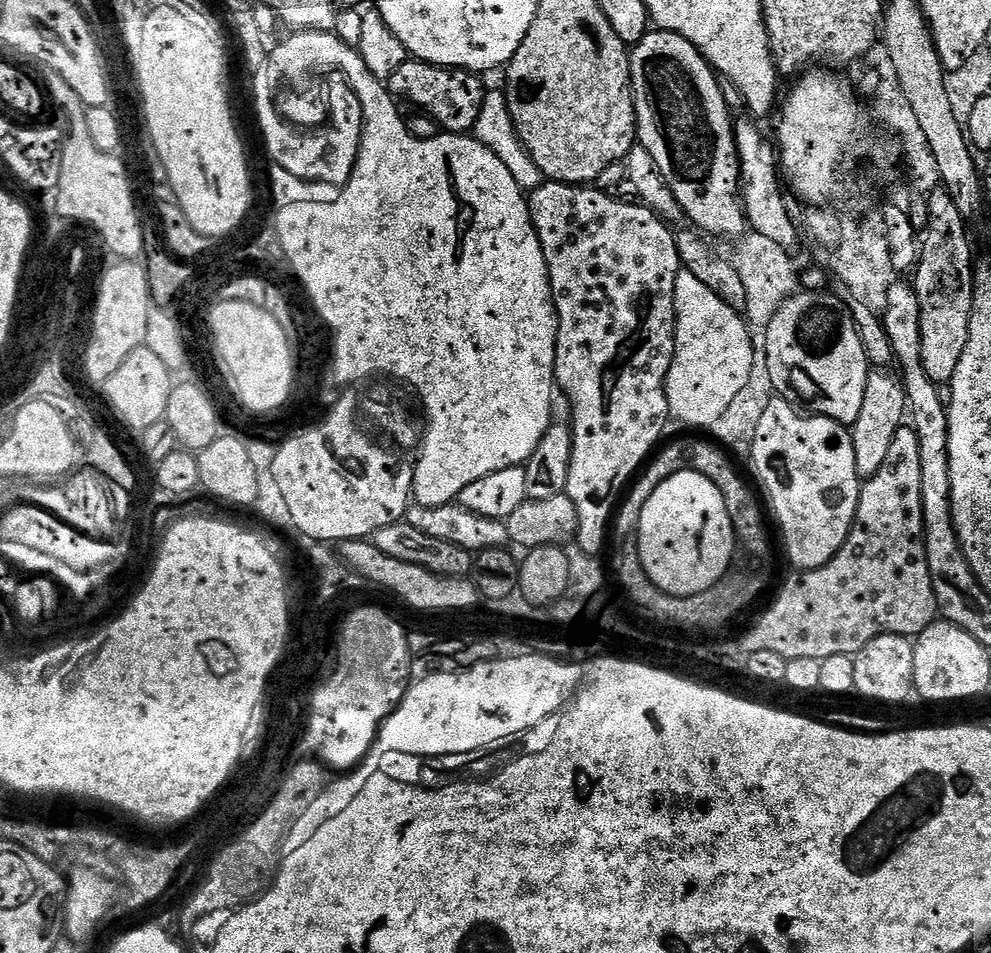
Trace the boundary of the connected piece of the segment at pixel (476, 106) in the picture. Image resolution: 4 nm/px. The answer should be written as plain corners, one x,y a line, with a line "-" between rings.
410,58
386,82
386,87
397,101
405,100
416,108
421,108
428,116
433,116
448,134
468,134
478,122
478,113
482,110
482,102
486,85
475,72
467,72
465,68
439,68
436,64
428,64
425,60

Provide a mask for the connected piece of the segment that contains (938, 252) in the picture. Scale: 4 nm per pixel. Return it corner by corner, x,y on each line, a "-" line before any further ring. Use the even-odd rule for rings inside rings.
939,186
927,195
928,225
922,228
922,247
919,249
919,261
914,268
914,287
918,294
920,307
920,333
922,334
922,366
928,377
937,386
951,385
954,370
958,370
958,362
962,362
962,350
966,350
968,331
970,330
970,314
972,313
972,277
974,275
974,259
972,260
972,244
968,241
966,218
954,206
954,198
947,189

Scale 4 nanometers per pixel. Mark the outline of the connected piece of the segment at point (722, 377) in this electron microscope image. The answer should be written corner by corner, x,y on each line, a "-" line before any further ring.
680,271
674,286
674,302
676,353
664,382
668,410
673,421
681,420
692,428
708,430
745,395
750,384
750,366
754,366
754,336
748,333
749,321
722,302
706,282
698,282
694,274

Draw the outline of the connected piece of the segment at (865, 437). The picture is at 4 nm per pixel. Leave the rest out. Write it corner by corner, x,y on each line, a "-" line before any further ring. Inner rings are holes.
877,367
869,371
866,378
866,394
862,398
862,410
858,422
850,426
854,442
854,466
862,478
878,474
882,462
886,462
886,453
890,451
890,442
894,434
902,427
908,410
908,396
904,392
903,379
887,367

